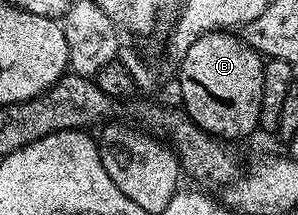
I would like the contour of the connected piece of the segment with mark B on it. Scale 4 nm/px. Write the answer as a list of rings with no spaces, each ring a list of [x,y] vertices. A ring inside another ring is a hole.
[[[215,31],[205,33],[203,37],[198,37],[196,43],[192,43],[192,47],[188,47],[188,51],[184,55],[182,61],[177,62],[178,69],[178,89],[182,92],[181,108],[190,116],[199,127],[206,133],[212,134],[219,139],[230,139],[226,137],[246,137],[253,129],[259,128],[258,120],[260,119],[260,95],[264,91],[264,58],[261,53],[255,51],[251,45],[246,44],[241,38],[234,39],[231,32]]]

